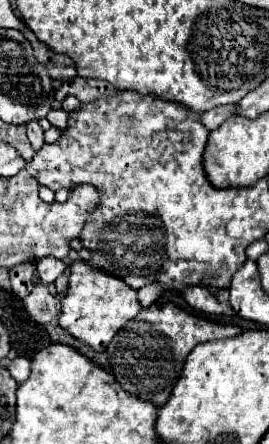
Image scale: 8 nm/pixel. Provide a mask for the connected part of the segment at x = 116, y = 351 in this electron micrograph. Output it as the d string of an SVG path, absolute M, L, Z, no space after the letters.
M164 299L155 301L150 309L151 321L134 321L134 319L128 321L124 329L120 329L114 335L106 353L108 353L110 371L116 377L116 381L122 385L122 389L132 393L134 397L140 397L142 401L150 401L160 407L168 401L172 387L176 385L182 373L186 357L196 345L214 339L236 337L240 329L200 319Z

